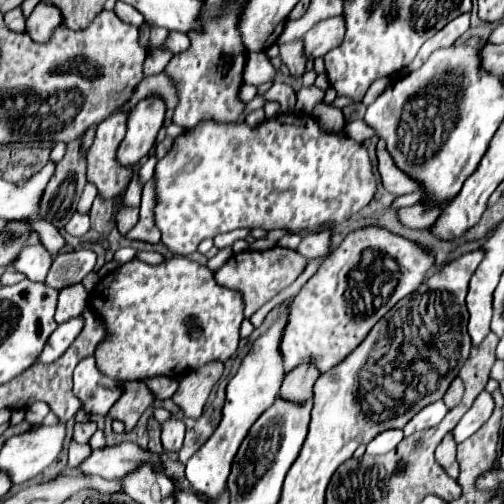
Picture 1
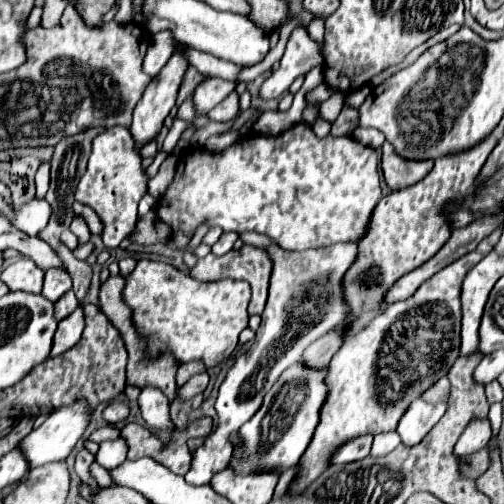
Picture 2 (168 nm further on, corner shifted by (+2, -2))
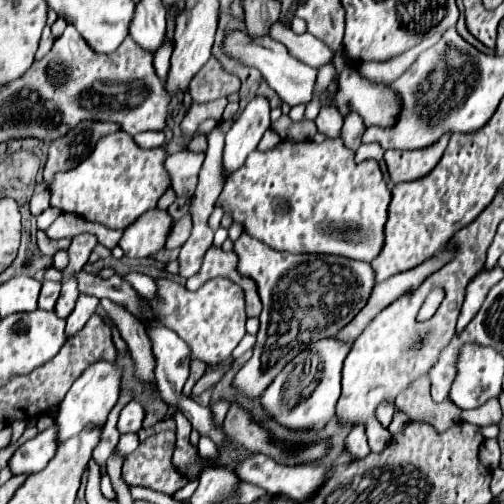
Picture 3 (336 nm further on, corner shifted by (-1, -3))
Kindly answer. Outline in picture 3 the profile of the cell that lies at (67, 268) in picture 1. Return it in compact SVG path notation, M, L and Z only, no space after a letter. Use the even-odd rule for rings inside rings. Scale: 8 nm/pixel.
M44 281L42 283L42 291L40 291L40 297L38 297L38 307L44 309L44 311L52 311L54 309L54 303L60 295L60 283L54 283L54 281Z

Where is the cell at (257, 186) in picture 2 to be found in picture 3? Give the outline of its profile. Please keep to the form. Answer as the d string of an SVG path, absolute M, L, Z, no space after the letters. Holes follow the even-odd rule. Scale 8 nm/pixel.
M326 139L324 143L282 141L278 147L266 153L250 153L246 163L226 179L216 205L224 207L224 211L230 213L246 233L274 247L276 251L328 253L372 263L382 251L390 201L392 193L376 161L356 163L354 151L346 149L342 139Z

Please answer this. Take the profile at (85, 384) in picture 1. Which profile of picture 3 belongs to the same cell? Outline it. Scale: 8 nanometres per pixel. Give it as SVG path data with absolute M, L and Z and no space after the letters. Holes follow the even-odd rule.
M130 401L118 419L118 431L120 433L130 433L130 431L140 431L142 429L142 421L144 421L144 407L138 401Z

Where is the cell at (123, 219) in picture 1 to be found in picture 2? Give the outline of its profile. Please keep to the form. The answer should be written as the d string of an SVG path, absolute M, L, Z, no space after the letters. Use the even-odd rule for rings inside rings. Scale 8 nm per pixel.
M113 126L103 130L93 140L91 158L87 164L87 172L83 174L75 200L91 206L99 220L103 222L103 242L105 248L117 248L125 236L129 236L137 224L137 204L141 196L147 192L147 178L141 168L141 156L133 150L133 138L127 128Z

